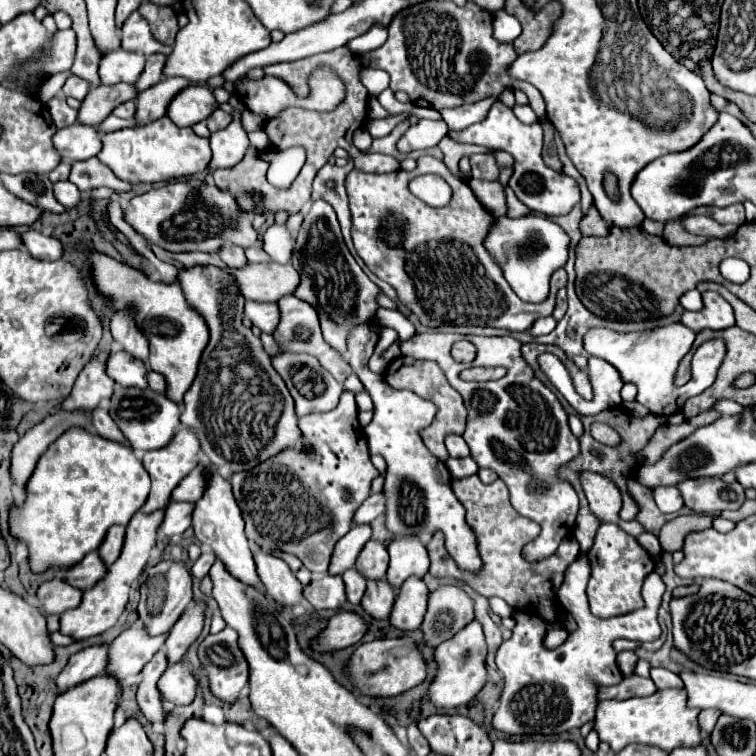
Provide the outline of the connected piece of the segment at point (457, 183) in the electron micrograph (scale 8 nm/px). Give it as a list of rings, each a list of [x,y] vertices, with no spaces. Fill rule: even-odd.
[[[422,156],[412,172],[366,174],[352,170],[344,186],[352,212],[352,240],[358,256],[380,280],[394,286],[400,302],[416,314],[424,326],[492,326],[524,332],[534,320],[552,314],[556,292],[566,286],[564,268],[552,274],[550,296],[544,302],[522,302],[482,246],[488,228],[494,224],[492,214],[476,200],[466,182],[450,174],[442,160]],[[420,174],[440,174],[450,184],[452,200],[448,206],[432,208],[408,190],[410,180]]]

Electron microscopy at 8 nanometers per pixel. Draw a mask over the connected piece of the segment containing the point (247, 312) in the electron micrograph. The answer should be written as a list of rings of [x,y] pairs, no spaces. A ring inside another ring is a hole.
[[[248,300],[244,306],[244,316],[262,332],[272,334],[276,330],[278,320],[280,320],[280,310],[278,310],[278,304]]]

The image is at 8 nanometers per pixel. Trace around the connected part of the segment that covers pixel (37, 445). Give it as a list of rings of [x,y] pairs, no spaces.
[[[56,412],[50,414],[46,420],[36,424],[28,430],[12,448],[10,460],[10,480],[16,488],[26,488],[28,478],[34,472],[38,458],[46,452],[46,448],[68,428],[72,426],[86,426],[90,420],[88,412]]]

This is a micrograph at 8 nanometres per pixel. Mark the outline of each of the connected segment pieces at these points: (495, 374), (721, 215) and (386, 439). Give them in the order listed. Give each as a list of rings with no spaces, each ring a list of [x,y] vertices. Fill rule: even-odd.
[[[503,367],[470,368],[470,374],[462,374],[465,381],[489,381],[502,378],[506,374]]]
[[[732,204],[728,208],[696,208],[696,212],[714,218],[720,224],[744,224],[746,222],[742,204]]]
[[[374,324],[358,326],[348,334],[348,352],[344,358],[374,402],[374,418],[364,428],[364,434],[368,438],[370,454],[380,454],[386,460],[386,472],[382,474],[382,494],[386,494],[386,528],[394,536],[418,536],[424,544],[428,544],[432,534],[442,532],[446,550],[460,570],[478,574],[480,566],[484,564],[480,552],[476,552],[476,534],[472,534],[472,528],[464,518],[464,506],[458,498],[454,498],[446,464],[424,446],[420,436],[420,430],[430,426],[434,420],[436,408],[432,402],[416,396],[410,390],[394,390],[386,384],[384,376],[370,372],[368,360],[376,342],[378,336],[374,332]]]

